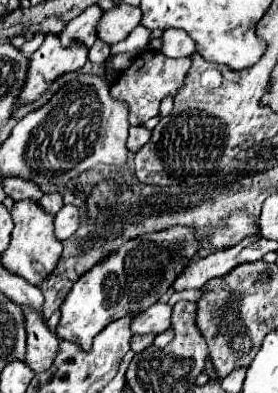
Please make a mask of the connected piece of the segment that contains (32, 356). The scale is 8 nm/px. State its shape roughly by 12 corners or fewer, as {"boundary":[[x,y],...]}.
{"boundary":[[25,313],[27,359],[35,373],[49,369],[59,337],[43,317]]}

